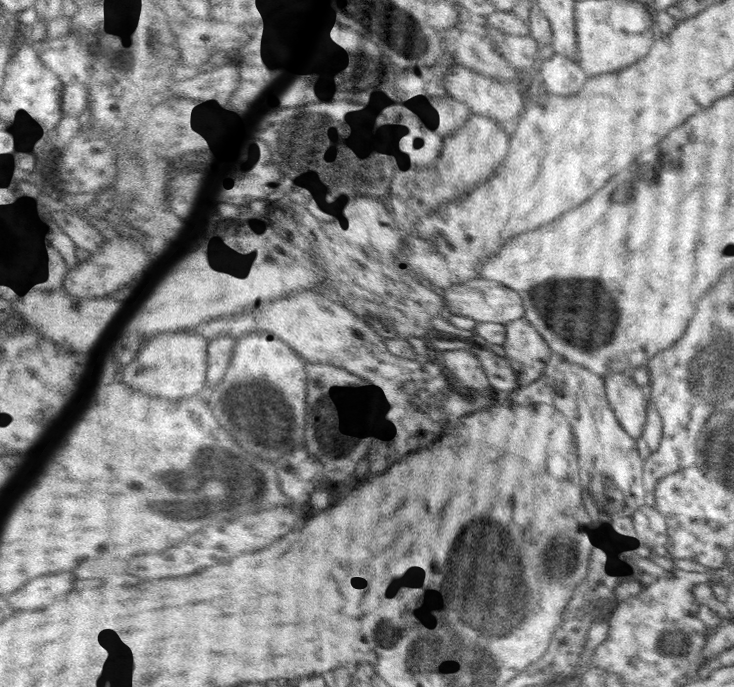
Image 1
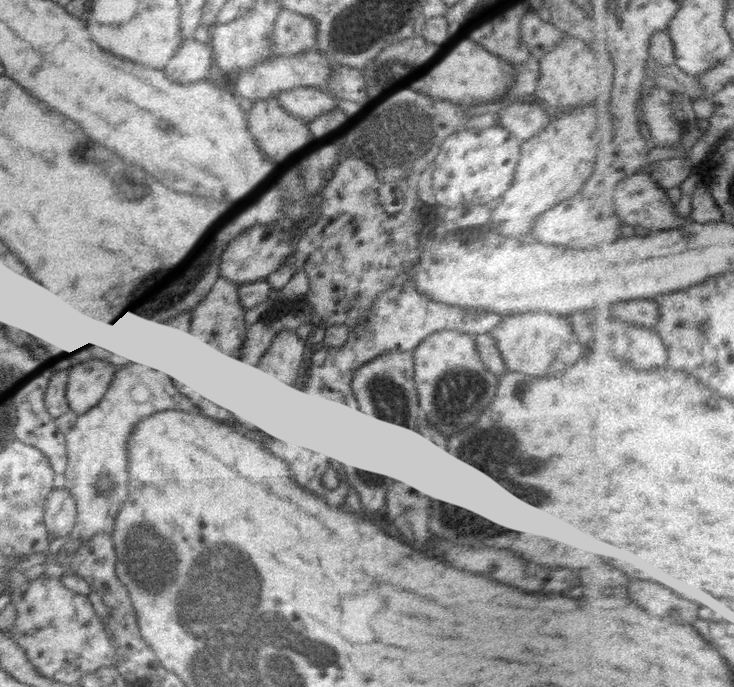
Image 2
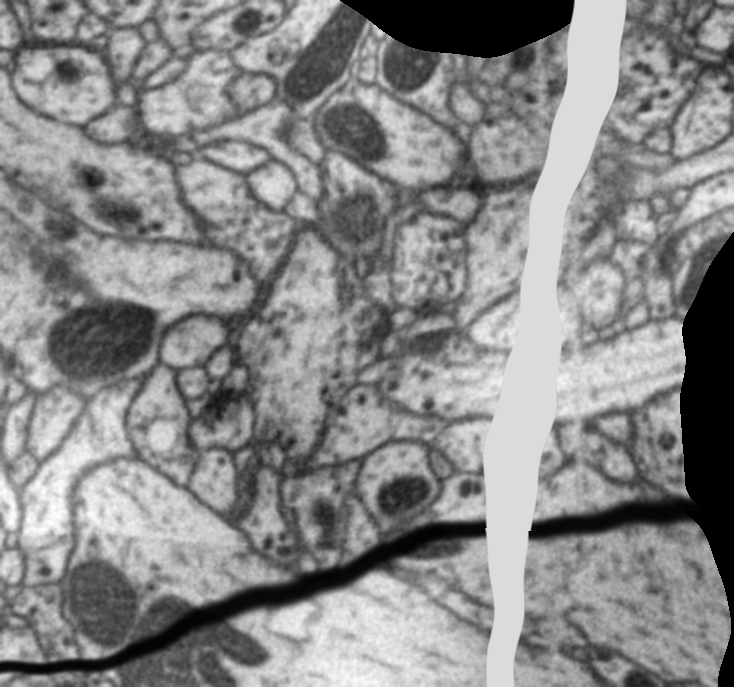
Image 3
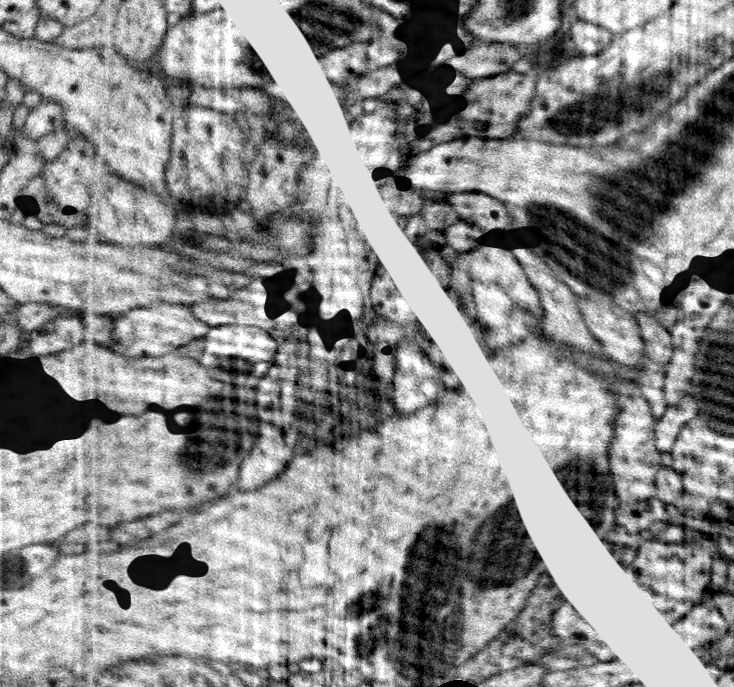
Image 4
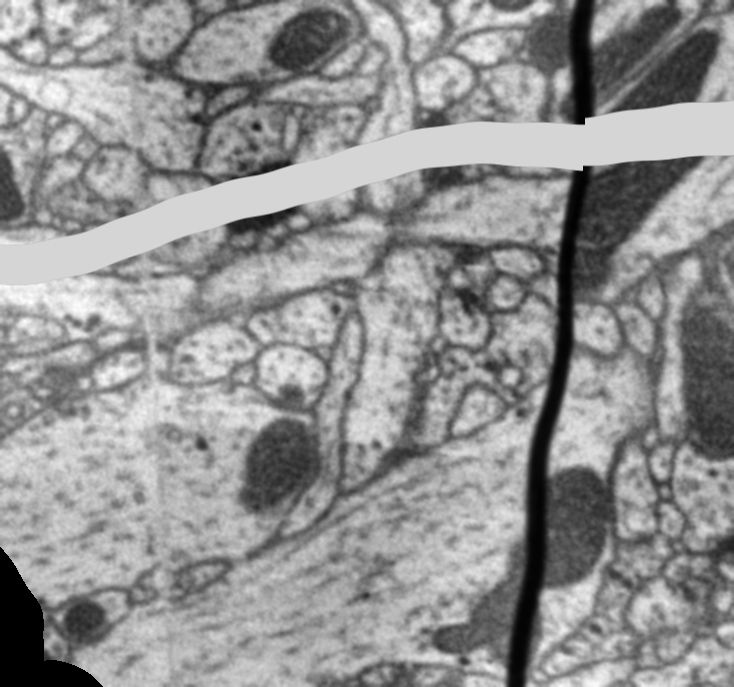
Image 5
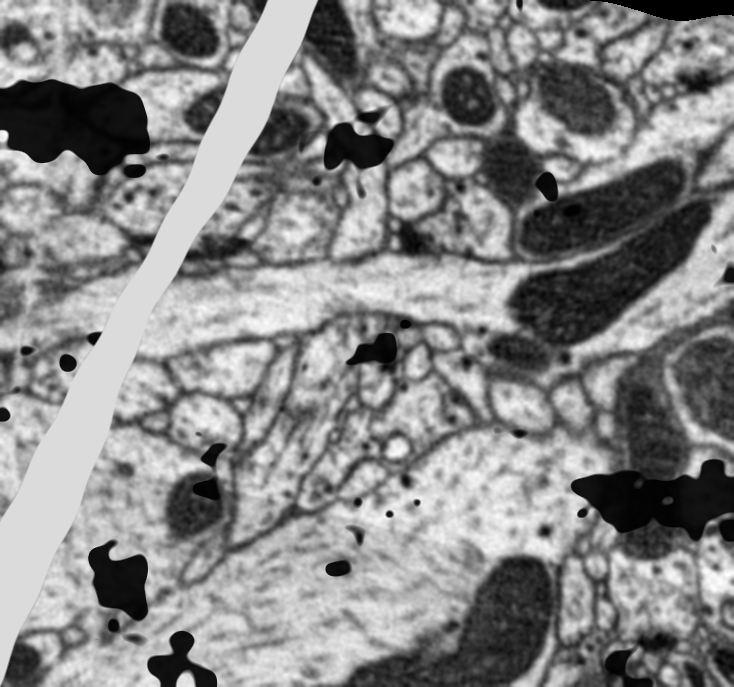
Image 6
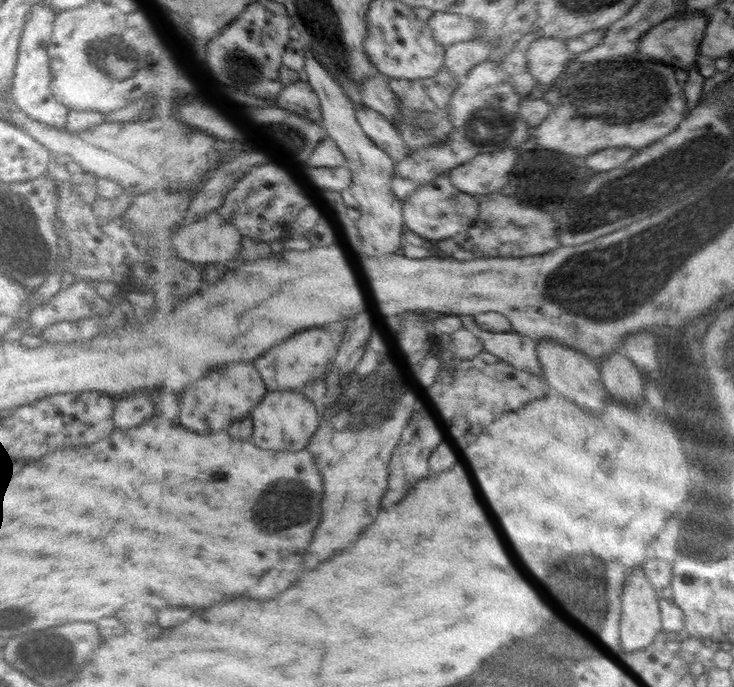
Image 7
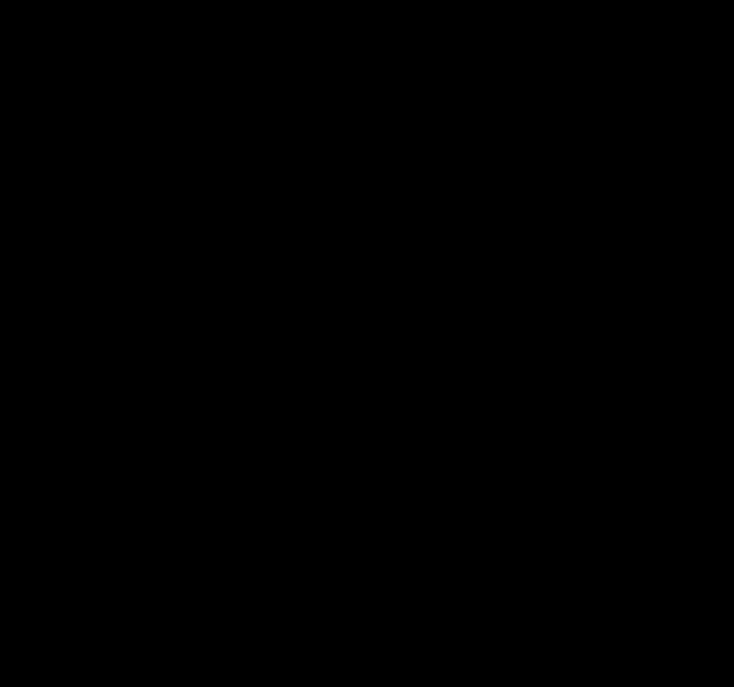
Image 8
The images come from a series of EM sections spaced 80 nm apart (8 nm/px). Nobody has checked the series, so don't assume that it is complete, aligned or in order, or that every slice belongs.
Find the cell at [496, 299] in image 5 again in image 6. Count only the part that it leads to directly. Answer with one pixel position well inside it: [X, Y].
[418, 361]

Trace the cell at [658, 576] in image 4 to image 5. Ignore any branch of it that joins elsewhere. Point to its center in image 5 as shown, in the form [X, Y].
[662, 605]

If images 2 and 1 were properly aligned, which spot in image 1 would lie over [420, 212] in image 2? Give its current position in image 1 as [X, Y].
[282, 206]

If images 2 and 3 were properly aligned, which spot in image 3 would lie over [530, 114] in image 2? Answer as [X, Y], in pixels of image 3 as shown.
[469, 200]

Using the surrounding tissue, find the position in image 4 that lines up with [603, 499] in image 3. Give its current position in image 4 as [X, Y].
[63, 371]

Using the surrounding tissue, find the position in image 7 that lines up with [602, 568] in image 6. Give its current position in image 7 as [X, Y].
[667, 567]

